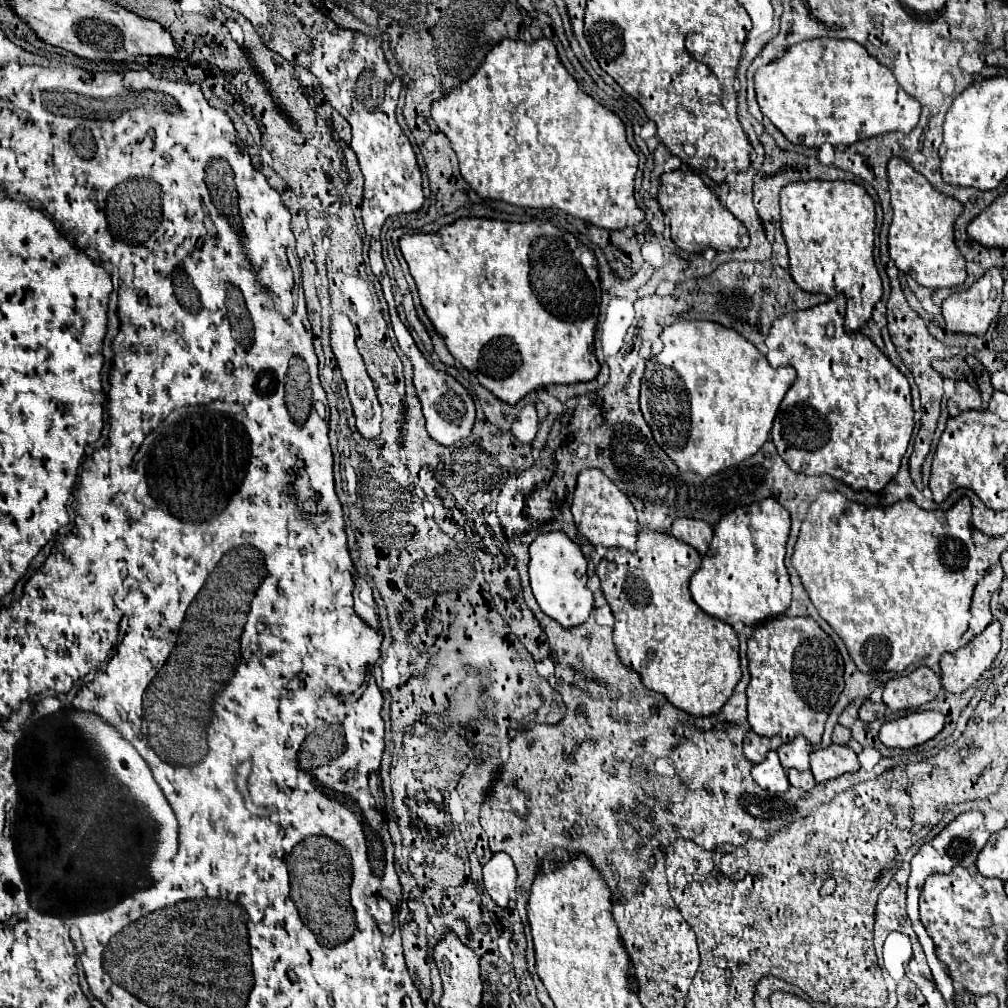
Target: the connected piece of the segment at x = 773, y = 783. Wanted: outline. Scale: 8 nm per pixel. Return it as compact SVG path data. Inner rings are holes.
M770 751L762 763L752 767L752 777L762 789L770 793L786 793L790 787L788 773L782 767L776 751Z

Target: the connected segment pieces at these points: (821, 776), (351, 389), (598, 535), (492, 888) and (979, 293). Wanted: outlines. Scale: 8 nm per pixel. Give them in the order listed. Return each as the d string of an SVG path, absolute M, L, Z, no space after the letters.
M832 743L826 749L818 749L810 753L810 769L814 773L816 783L826 783L844 773L852 773L860 769L856 753L848 745Z
M334 313L332 315L332 325L330 325L330 345L332 345L332 351L336 355L336 361L338 361L338 367L342 371L342 377L346 381L346 387L348 387L348 395L350 395L350 401L352 401L352 407L354 407L354 417L356 417L356 427L360 431L360 435L366 439L366 441L372 441L380 435L380 423L382 423L382 409L380 409L380 403L378 403L378 397L376 397L376 391L374 391L374 385L372 385L372 379L364 367L364 361L362 361L362 355L356 347L356 333L354 333L354 327L350 323L350 319L346 315L340 315L340 313Z
M584 469L578 475L574 499L572 499L572 515L578 531L592 543L602 547L626 547L630 551L636 549L638 521L636 511L630 499L598 469Z
M492 855L492 859L484 865L484 887L488 895L500 909L508 909L510 897L516 889L516 867L510 855Z
M990 269L986 275L982 275L970 289L952 293L944 303L942 303L942 315L946 321L946 329L954 333L964 333L964 335L984 335L992 319L998 315L1000 303L1002 303L1002 275L998 269Z

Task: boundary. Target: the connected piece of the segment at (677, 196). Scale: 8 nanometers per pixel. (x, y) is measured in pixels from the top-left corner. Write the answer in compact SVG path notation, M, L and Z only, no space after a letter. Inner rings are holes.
M670 171L660 177L660 207L670 219L672 241L688 253L704 253L706 249L714 251L736 251L748 247L746 227L718 201L718 197L704 185L704 181L692 171Z

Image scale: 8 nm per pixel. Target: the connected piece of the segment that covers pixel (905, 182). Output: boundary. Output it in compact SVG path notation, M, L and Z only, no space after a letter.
M892 157L888 163L888 183L894 213L888 233L888 251L898 269L930 289L962 285L968 277L966 259L962 259L954 243L954 223L964 211L962 203L938 193L924 175L900 157Z

